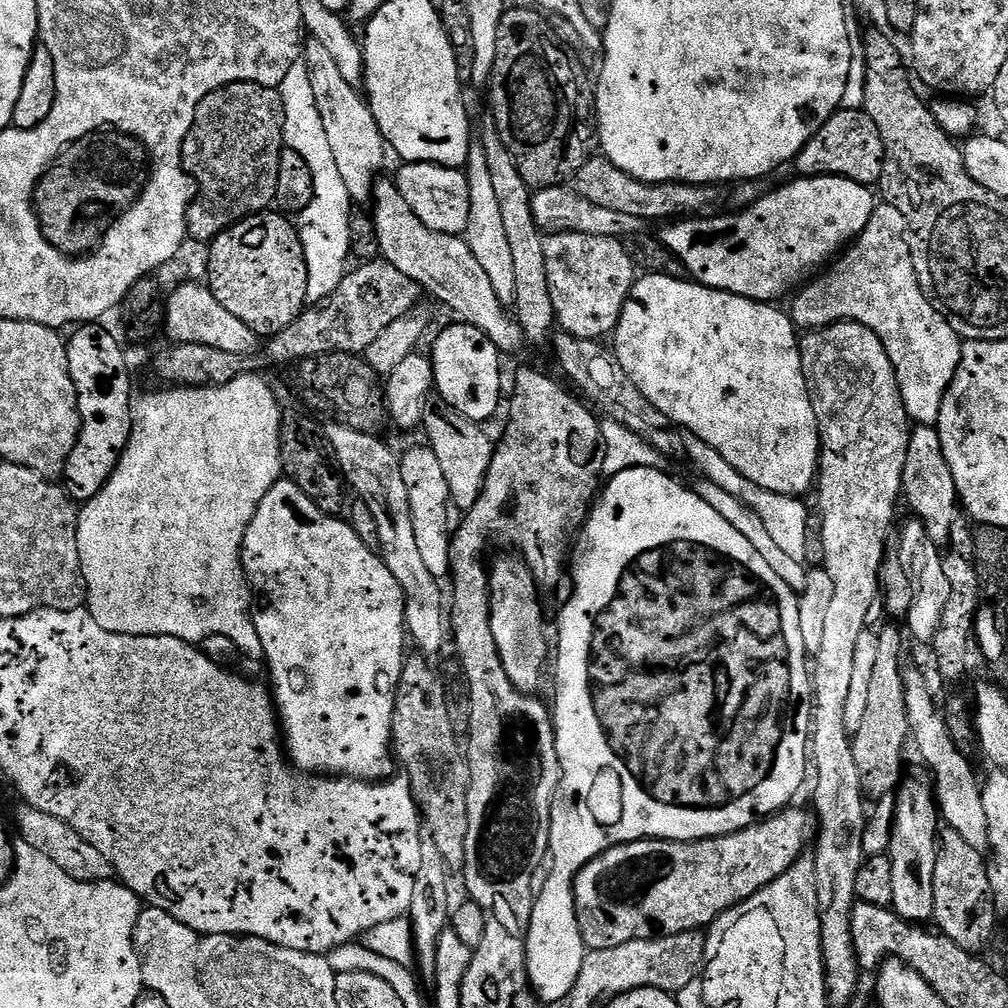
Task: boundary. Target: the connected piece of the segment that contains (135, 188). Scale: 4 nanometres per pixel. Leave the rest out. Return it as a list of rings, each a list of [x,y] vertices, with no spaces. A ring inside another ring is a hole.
[[[115,130],[91,132],[78,138],[44,171],[36,187],[34,207],[44,237],[66,256],[91,252],[98,243],[96,228],[111,228],[142,195],[149,175],[150,157],[141,140]]]

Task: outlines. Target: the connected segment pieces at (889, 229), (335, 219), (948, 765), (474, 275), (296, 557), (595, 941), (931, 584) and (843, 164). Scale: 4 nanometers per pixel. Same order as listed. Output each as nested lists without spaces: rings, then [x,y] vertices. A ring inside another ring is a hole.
[[[877,203],[866,230],[824,271],[808,282],[813,284],[805,283],[795,293],[790,307],[792,323],[800,330],[815,330],[849,320],[874,330],[896,371],[909,421],[920,426],[935,425],[942,398],[960,365],[962,340],[920,288],[908,249],[904,216],[893,204]]]
[[[302,62],[290,66],[286,78],[282,78],[279,94],[284,107],[284,142],[290,151],[297,151],[302,156],[314,178],[314,196],[310,204],[295,217],[296,232],[300,235],[302,250],[306,258],[306,298],[309,305],[317,304],[321,298],[334,294],[342,282],[345,272],[349,271],[352,247],[350,246],[350,218],[354,211],[354,202],[346,190],[346,182],[342,182],[342,174],[334,162],[334,154],[330,150],[330,141],[326,139],[326,129],[322,127],[322,114],[318,114],[318,102],[314,102],[314,90],[310,86],[308,68]]]
[[[905,671],[904,689],[906,690],[906,714],[911,743],[916,743],[924,764],[929,768],[934,781],[936,802],[943,823],[949,828],[958,830],[974,850],[982,853],[989,851],[988,827],[986,826],[986,810],[982,806],[982,780],[976,777],[972,764],[963,756],[961,745],[952,741],[948,727],[944,725],[944,717],[932,701],[932,692],[920,672]],[[932,771],[932,772],[931,772]]]
[[[377,179],[372,185],[370,215],[376,233],[380,256],[394,270],[402,270],[406,278],[419,284],[425,293],[433,292],[450,311],[457,321],[482,330],[499,348],[501,353],[516,352],[525,347],[524,331],[511,315],[506,313],[505,305],[494,294],[494,286],[490,286],[490,278],[486,278],[486,270],[478,263],[478,258],[470,251],[470,246],[463,235],[451,236],[438,230],[430,230],[414,210],[402,198],[402,190],[398,190],[395,179]]]
[[[281,478],[277,480],[276,485],[266,494],[266,498],[262,498],[262,502],[258,506],[258,510],[254,514],[254,518],[250,522],[250,526],[244,535],[244,545],[240,551],[240,561],[244,567],[244,574],[248,577],[248,583],[255,595],[258,597],[258,607],[255,609],[256,629],[258,630],[258,638],[262,638],[262,650],[264,651],[264,660],[266,661],[266,672],[272,675],[271,691],[274,693],[274,703],[278,709],[278,720],[282,725],[282,736],[286,741],[286,752],[290,757],[291,763],[295,765],[301,773],[304,774],[331,774],[334,776],[351,776],[354,780],[371,780],[379,782],[389,775],[388,772],[388,756],[390,760],[390,749],[392,748],[392,715],[394,714],[394,702],[396,701],[396,688],[400,684],[400,675],[404,669],[404,661],[406,659],[406,651],[404,652],[404,640],[406,641],[406,629],[404,621],[404,598],[403,590],[398,581],[390,570],[387,569],[380,556],[373,549],[368,548],[362,542],[362,538],[358,538],[358,534],[354,534],[352,525],[347,519],[341,518],[336,514],[324,512],[310,498],[306,498],[306,494],[302,494],[302,490],[298,490],[298,486],[290,479]]]
[[[789,806],[782,812],[777,812],[775,816],[767,817],[748,828],[743,828],[737,832],[731,832],[725,836],[711,836],[705,840],[657,840],[649,838],[646,840],[633,840],[627,844],[618,844],[614,848],[609,848],[600,856],[593,858],[588,865],[576,875],[576,883],[572,886],[572,893],[576,896],[576,917],[578,926],[582,930],[585,949],[597,952],[598,950],[610,950],[614,946],[622,946],[631,940],[650,940],[658,936],[673,936],[683,932],[694,932],[707,929],[721,916],[723,912],[728,912],[735,904],[741,904],[744,900],[749,900],[758,890],[765,888],[774,878],[778,878],[786,872],[799,856],[805,855],[804,848],[813,843],[814,840],[814,816],[811,811],[803,812],[797,806]]]
[[[908,518],[900,532],[900,545],[896,552],[900,555],[899,563],[906,569],[912,586],[912,605],[906,617],[907,631],[918,643],[931,645],[938,630],[938,622],[942,620],[942,610],[946,610],[946,602],[950,600],[950,582],[946,578],[941,549],[926,534],[926,528],[920,520]]]
[[[841,107],[806,142],[806,146],[796,155],[794,168],[801,177],[805,176],[841,176],[859,184],[879,185],[884,165],[884,147],[882,134],[874,126],[874,118],[859,108]]]

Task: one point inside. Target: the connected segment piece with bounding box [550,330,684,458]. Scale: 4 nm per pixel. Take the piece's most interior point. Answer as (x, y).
(595, 372)

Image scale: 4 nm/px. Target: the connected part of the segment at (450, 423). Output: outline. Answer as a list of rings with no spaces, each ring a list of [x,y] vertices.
[[[443,402],[429,403],[424,409],[422,421],[422,432],[428,435],[427,443],[430,445],[434,458],[438,458],[438,466],[442,466],[442,475],[446,477],[448,494],[453,505],[456,504],[460,510],[467,510],[474,506],[478,500],[480,488],[484,485],[484,475],[492,461],[494,451],[493,441],[488,441],[488,436],[483,432],[481,425],[474,420],[467,420],[462,414],[455,412],[448,404]]]

